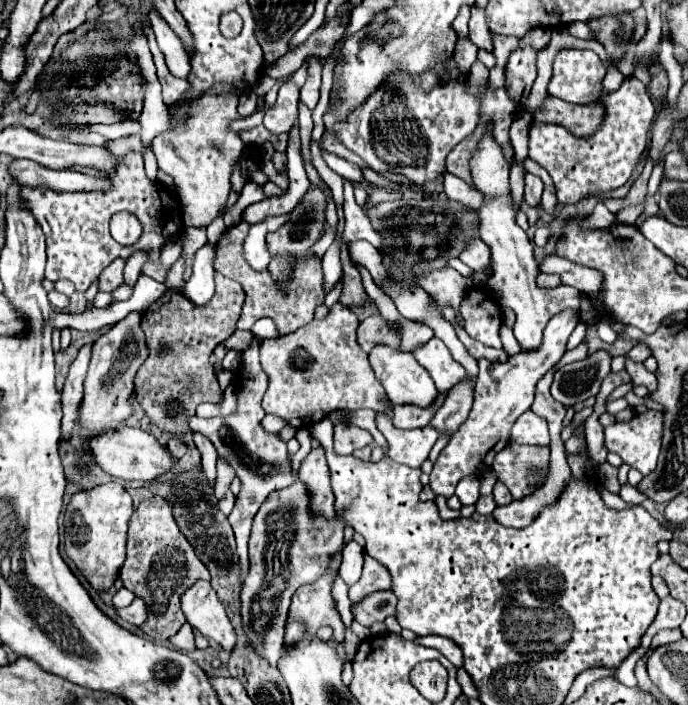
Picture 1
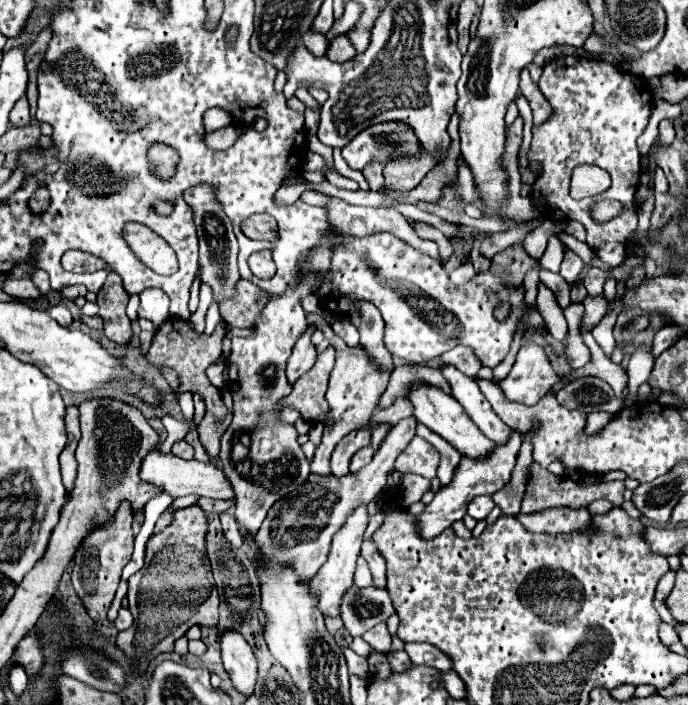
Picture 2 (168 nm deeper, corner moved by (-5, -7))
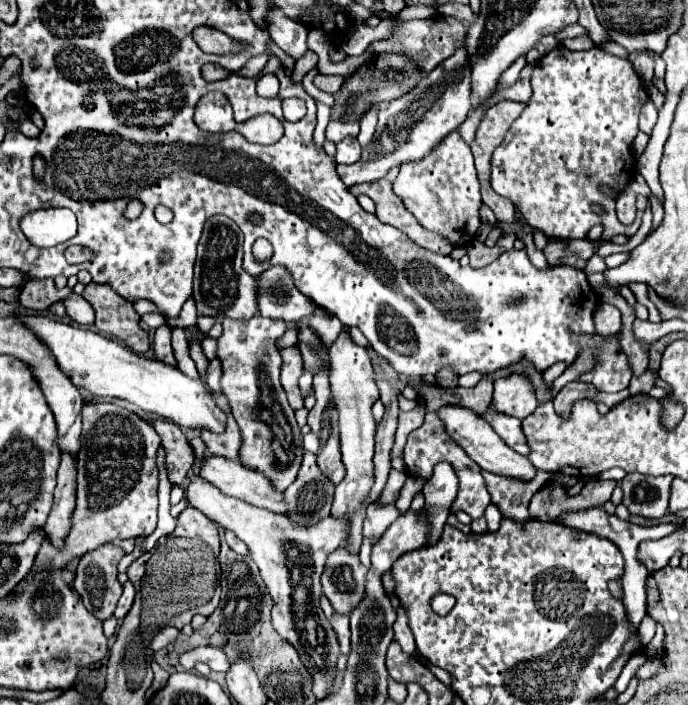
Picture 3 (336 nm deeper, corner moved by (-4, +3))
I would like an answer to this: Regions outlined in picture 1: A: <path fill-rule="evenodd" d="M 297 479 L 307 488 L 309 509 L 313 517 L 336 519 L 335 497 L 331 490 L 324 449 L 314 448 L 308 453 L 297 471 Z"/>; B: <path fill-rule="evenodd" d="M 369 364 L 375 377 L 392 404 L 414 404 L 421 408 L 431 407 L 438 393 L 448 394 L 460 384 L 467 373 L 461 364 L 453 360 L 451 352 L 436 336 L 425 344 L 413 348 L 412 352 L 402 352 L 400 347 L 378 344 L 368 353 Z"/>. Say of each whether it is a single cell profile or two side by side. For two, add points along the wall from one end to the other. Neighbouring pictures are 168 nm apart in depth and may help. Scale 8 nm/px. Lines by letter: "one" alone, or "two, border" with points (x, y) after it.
A: one
B: two, border (412, 352), (412, 356), (426, 370), (439, 392)

